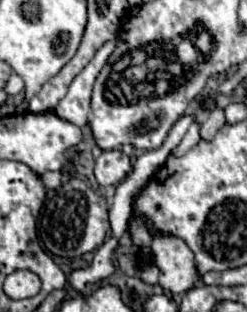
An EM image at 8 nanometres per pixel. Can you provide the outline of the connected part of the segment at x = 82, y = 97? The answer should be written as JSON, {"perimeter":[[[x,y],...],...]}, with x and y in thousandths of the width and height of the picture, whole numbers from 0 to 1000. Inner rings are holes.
{"perimeter":[[[470,125],[421,138],[397,170],[381,176],[381,189],[332,221],[332,234],[283,266],[267,311],[235,330],[235,343],[219,349],[227,369],[243,369],[251,381],[275,381],[283,394],[340,407],[356,394],[356,369],[364,369],[364,311],[372,311],[372,272],[389,260],[389,240],[405,234],[405,221],[421,215],[429,189],[453,176],[470,151]]]}

